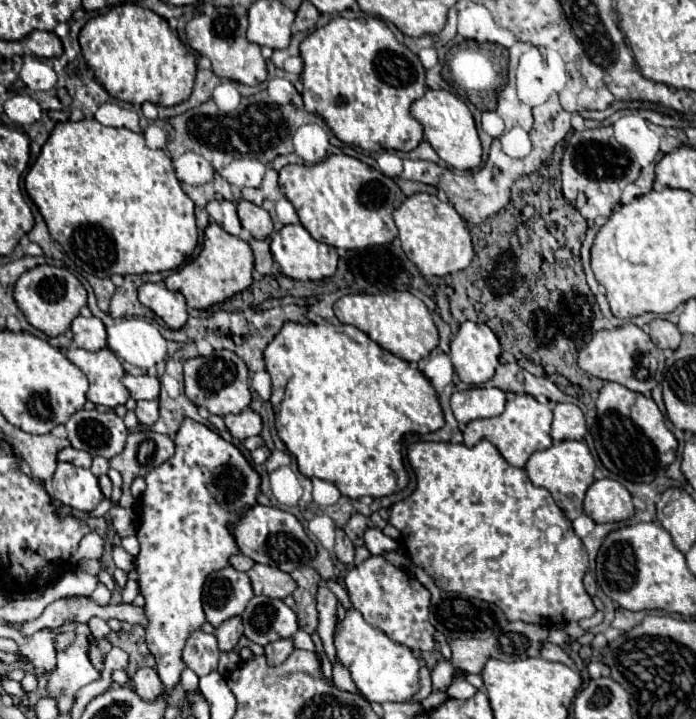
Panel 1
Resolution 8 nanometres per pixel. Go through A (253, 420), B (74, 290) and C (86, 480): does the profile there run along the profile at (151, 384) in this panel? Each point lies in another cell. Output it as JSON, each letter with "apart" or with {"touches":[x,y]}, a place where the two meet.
{"A":"apart","B":"apart","C":"apart"}

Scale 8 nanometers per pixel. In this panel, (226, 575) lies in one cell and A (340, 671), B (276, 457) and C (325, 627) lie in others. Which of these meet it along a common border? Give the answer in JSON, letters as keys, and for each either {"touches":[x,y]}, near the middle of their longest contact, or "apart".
{"A":"apart","B":"apart","C":"apart"}

